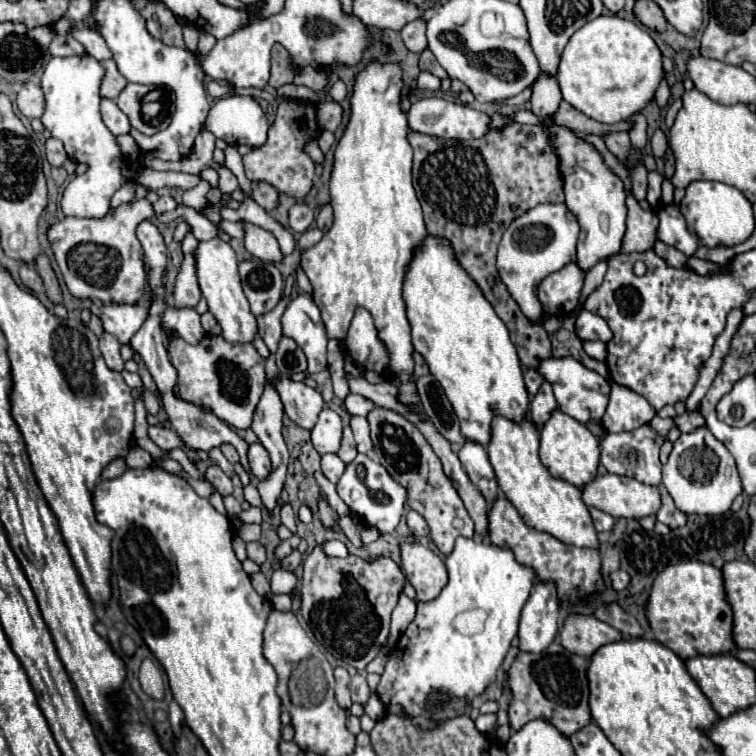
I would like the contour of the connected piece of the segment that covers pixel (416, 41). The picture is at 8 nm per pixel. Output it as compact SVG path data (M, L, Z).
M415 20L415 22L409 22L407 26L403 26L401 38L403 38L405 46L407 46L411 52L423 52L423 50L427 48L425 22L423 22L423 20Z

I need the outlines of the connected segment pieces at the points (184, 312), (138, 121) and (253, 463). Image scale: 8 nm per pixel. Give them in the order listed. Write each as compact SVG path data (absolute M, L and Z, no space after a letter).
M167 306L163 314L163 328L177 330L179 336L189 344L199 344L205 338L205 330L199 322L199 314L191 308Z
M129 82L121 94L115 98L117 106L129 116L129 122L133 128L137 128L139 132L143 134L155 134L159 128L163 128L163 124L147 124L143 120L143 114L141 114L141 100L147 92L151 92L153 86L145 86L145 84L133 84Z
M251 444L249 448L249 468L257 480L265 480L271 472L271 460L261 444Z

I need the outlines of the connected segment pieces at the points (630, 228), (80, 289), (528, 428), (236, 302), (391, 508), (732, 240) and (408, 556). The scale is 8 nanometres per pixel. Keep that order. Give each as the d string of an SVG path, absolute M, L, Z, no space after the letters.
M631 194L627 198L627 208L629 208L629 216L627 216L627 230L623 236L621 252L625 252L625 254L645 252L657 240L659 218L653 210L641 210L641 206L637 204L637 200Z
M147 198L121 204L119 208L110 208L103 218L63 218L49 226L47 238L51 242L51 250L63 274L63 280L69 292L75 298L97 298L103 304L137 304L145 290L145 266L143 266L143 248L136 236L137 224L155 216Z
M495 418L491 430L493 432L491 442L487 446L487 454L495 468L499 488L503 490L507 500L517 508L525 524L535 530L547 532L571 546L599 548L601 542L597 538L597 530L593 526L589 508L581 498L581 490L565 480L551 476L549 470L541 464L539 430L533 426L533 422L525 420L517 424L507 418Z
M213 238L207 242L199 242L197 248L197 278L203 292L203 298L209 304L209 312L215 316L215 320L221 326L221 336L227 342L239 342L239 344L251 344L259 332L257 318L249 310L249 302L243 294L241 280L237 274L237 256L233 248L223 242L221 238Z
M357 454L357 458L351 464L347 464L341 480L337 482L337 492L351 512L355 512L365 524L375 526L381 534L389 534L397 528L407 500L407 492L403 490L403 486L399 486L387 474L387 470L383 470L381 464L373 462L365 454Z
M695 180L687 186L685 198L679 204L681 214L685 216L689 230L693 230L703 246L735 246L747 240L755 228L755 218L751 210L751 202L743 198L739 190L727 186L723 182L713 180Z
M419 542L401 544L401 568L407 580L417 590L417 600L427 602L439 596L439 590L447 584L447 568L443 560Z

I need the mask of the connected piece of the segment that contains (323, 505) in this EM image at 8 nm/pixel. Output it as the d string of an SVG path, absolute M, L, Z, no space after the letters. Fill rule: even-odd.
M325 500L319 502L319 512L321 512L321 520L323 520L323 524L325 524L327 528L333 528L333 524L335 524L335 520L337 520L337 514L333 512L333 508L331 508Z

